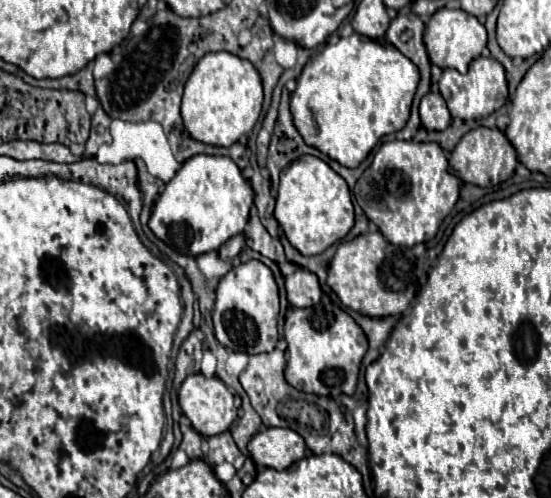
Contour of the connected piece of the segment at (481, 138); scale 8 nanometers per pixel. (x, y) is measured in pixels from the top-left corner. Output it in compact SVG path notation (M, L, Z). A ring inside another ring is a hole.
M475 128L475 130L467 132L459 140L459 144L453 148L453 152L449 156L449 166L459 180L481 186L481 188L489 188L489 186L495 186L495 184L511 178L511 174L515 172L515 166L517 166L517 154L501 130Z

